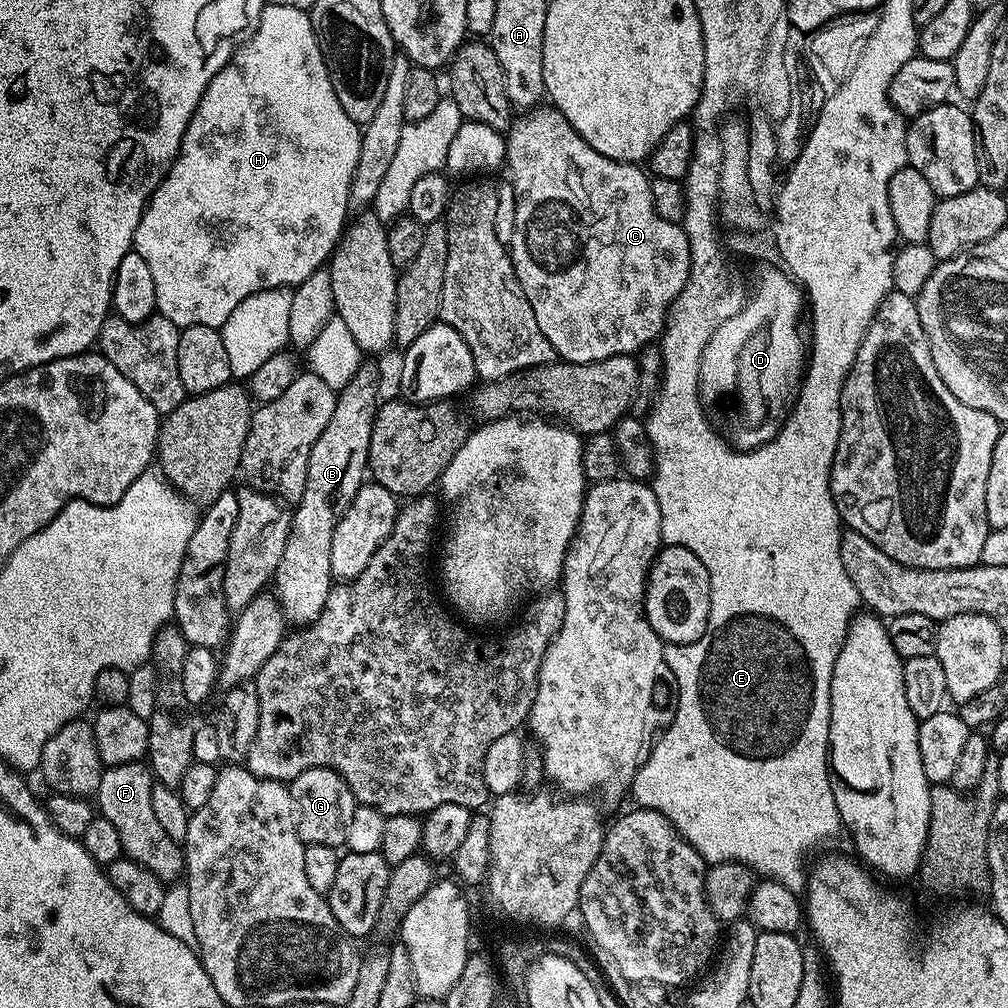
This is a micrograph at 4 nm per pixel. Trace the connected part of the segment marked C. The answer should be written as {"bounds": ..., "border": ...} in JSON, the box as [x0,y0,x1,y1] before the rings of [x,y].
{"bounds":[506,106,690,364],"border":[[[537,106],[513,119],[512,127],[506,133],[507,139],[507,171],[512,171],[510,181],[517,200],[514,213],[514,236],[510,245],[512,265],[518,274],[518,282],[534,310],[534,318],[538,318],[538,330],[546,334],[546,342],[556,351],[561,361],[569,364],[585,364],[598,362],[611,356],[631,356],[639,353],[647,344],[659,341],[664,324],[668,320],[668,307],[682,294],[682,286],[686,286],[690,274],[690,242],[686,238],[683,227],[674,222],[666,222],[654,210],[652,197],[652,180],[647,171],[643,172],[640,164],[623,164],[614,158],[606,158],[606,154],[598,154],[590,142],[586,142],[570,126],[570,122],[560,111],[551,106]]]}

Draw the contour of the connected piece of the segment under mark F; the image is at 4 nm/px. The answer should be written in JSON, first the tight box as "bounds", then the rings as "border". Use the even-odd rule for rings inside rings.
{"bounds":[94,763,185,882],"border":[[[143,763],[113,764],[105,767],[100,784],[94,793],[94,804],[99,815],[105,816],[118,830],[122,838],[124,856],[145,864],[158,878],[165,882],[176,882],[185,871],[184,849],[166,830],[150,807],[150,790],[154,777]]]}

